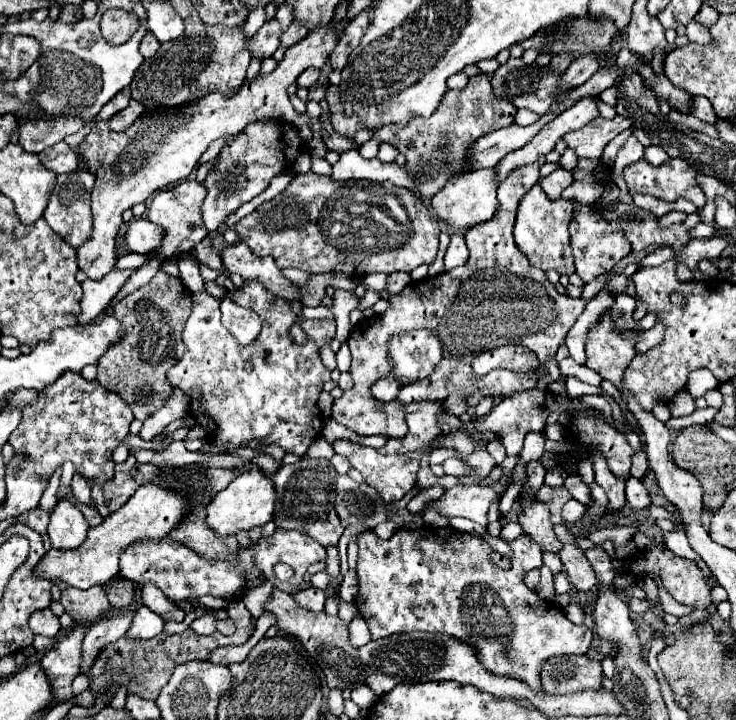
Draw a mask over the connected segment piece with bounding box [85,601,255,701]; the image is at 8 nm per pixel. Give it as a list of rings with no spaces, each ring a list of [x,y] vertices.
[[[243,601],[230,602],[226,610],[229,618],[236,625],[236,631],[231,637],[225,637],[219,631],[215,631],[209,637],[201,637],[201,635],[193,633],[191,629],[187,629],[179,635],[161,633],[153,639],[129,639],[127,635],[123,635],[121,639],[109,643],[109,647],[103,647],[99,651],[97,659],[93,661],[93,667],[85,673],[91,679],[91,683],[89,683],[91,693],[95,697],[107,695],[109,699],[113,699],[117,689],[125,687],[129,695],[139,695],[143,699],[155,701],[159,697],[161,689],[167,685],[167,681],[169,681],[169,677],[177,665],[193,661],[193,659],[207,659],[213,649],[225,647],[225,645],[241,645],[251,637],[255,627],[251,625],[251,613],[243,605]]]

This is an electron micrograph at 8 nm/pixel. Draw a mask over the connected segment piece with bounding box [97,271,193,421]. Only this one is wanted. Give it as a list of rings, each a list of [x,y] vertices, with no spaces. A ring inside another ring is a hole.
[[[157,271],[149,285],[137,289],[115,305],[117,319],[125,323],[125,339],[121,339],[121,343],[113,343],[113,347],[109,347],[109,351],[105,351],[97,363],[97,371],[103,369],[103,373],[97,373],[97,381],[107,391],[113,391],[125,399],[125,403],[131,399],[127,405],[139,421],[145,421],[171,397],[173,387],[165,373],[185,353],[181,333],[191,315],[193,301],[191,291],[185,285],[175,285],[171,281],[173,279],[165,271]],[[147,393],[153,393],[153,397],[147,397]]]

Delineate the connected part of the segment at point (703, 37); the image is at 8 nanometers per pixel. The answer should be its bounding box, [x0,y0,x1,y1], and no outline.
[687,19,711,43]

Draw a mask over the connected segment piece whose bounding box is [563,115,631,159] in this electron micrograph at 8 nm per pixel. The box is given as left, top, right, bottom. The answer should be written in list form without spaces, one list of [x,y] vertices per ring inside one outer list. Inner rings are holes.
[[[617,115],[615,119],[603,119],[597,117],[595,121],[591,121],[589,125],[585,125],[579,131],[571,131],[567,133],[563,139],[567,141],[567,145],[577,153],[577,157],[587,157],[587,159],[599,159],[603,155],[605,145],[619,135],[621,131],[629,129],[631,123],[629,119]]]

